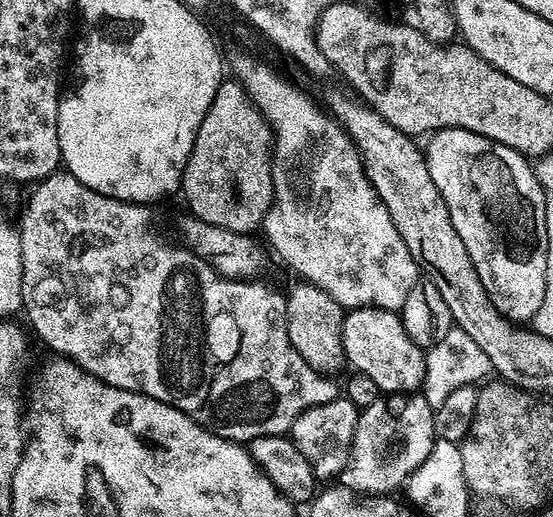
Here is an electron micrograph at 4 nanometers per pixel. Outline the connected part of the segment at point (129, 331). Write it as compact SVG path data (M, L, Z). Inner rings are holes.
M67 171L52 173L33 189L36 190L29 195L28 206L25 207L24 214L20 217L20 223L18 222L21 241L22 313L28 316L33 331L53 349L53 354L76 362L83 369L87 369L89 373L93 373L98 380L104 381L108 385L126 391L144 393L147 397L158 399L170 407L178 407L178 411L182 411L190 419L197 421L203 429L209 429L214 435L225 437L227 441L237 443L247 443L253 441L256 437L287 434L293 420L299 413L315 405L330 403L338 396L338 385L336 389L335 383L332 382L335 380L331 376L314 372L298 355L298 351L294 351L286 331L286 303L288 299L283 292L279 293L278 290L263 285L260 279L233 279L220 276L207 261L196 256L191 249L181 247L179 244L176 244L177 246L167 245L166 242L159 241L151 233L152 225L148 222L152 217L153 210L151 208L143 205L132 205L128 201L110 199L106 195L86 187L72 173ZM92 253L94 253L94 259L98 259L98 305L70 305L70 307L66 307L66 305L38 305L38 303L32 303L32 301L38 301L36 297L32 299L32 295L48 295L40 287L40 281L42 281L40 275L42 275L42 267L44 267L46 261L54 261L56 267L70 269L68 265L72 265L72 257L78 261L82 257L92 257Z

